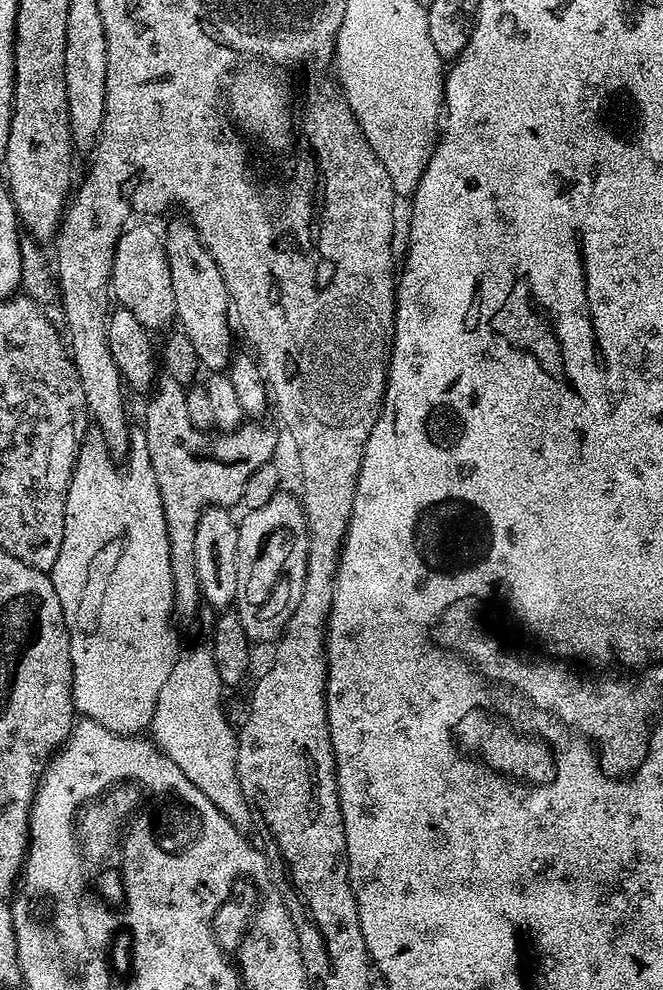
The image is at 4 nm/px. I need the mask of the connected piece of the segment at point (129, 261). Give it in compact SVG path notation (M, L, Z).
M135 222L125 227L116 239L116 249L112 255L110 292L115 303L130 310L130 314L134 314L134 318L138 318L138 322L142 322L146 329L164 328L176 320L168 255L159 231L156 233L150 225Z

